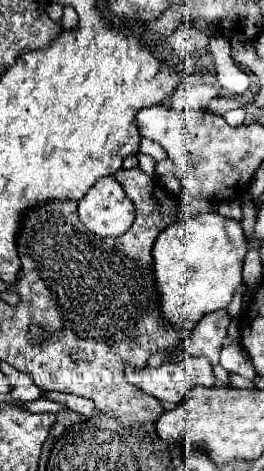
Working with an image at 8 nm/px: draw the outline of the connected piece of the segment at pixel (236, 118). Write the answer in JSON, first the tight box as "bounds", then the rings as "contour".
{"bounds":[223,109,247,127],"contour":[[[235,109],[235,111],[227,111],[223,117],[225,117],[225,121],[227,121],[231,127],[239,127],[239,125],[245,123],[247,113],[245,113],[243,109]]]}

